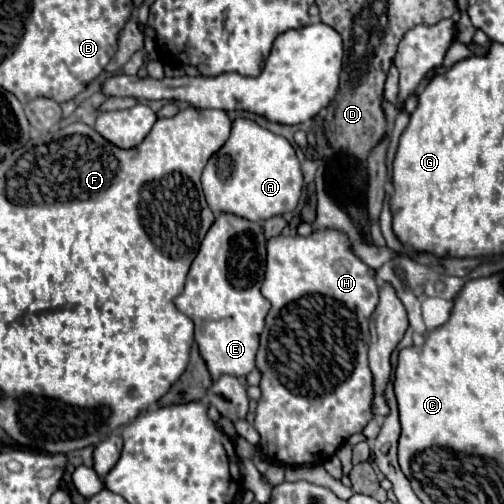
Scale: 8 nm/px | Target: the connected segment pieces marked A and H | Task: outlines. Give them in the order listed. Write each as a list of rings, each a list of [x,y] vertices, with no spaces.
[[[252,120],[232,122],[228,142],[216,152],[202,174],[204,196],[214,214],[228,212],[258,222],[292,212],[302,192],[302,172],[290,142]]]
[[[318,228],[312,236],[302,238],[302,236],[276,236],[268,240],[268,254],[266,254],[266,278],[262,282],[262,296],[272,304],[268,316],[266,316],[266,326],[260,334],[260,350],[256,356],[256,366],[262,372],[262,398],[258,400],[256,408],[256,418],[254,418],[254,428],[260,434],[260,450],[266,454],[270,462],[282,462],[286,466],[302,466],[302,464],[324,464],[352,434],[360,432],[370,420],[370,402],[372,402],[372,372],[368,368],[368,320],[378,304],[378,288],[374,282],[374,270],[368,268],[362,260],[358,260],[352,252],[348,252],[348,236],[330,230],[330,228]]]

